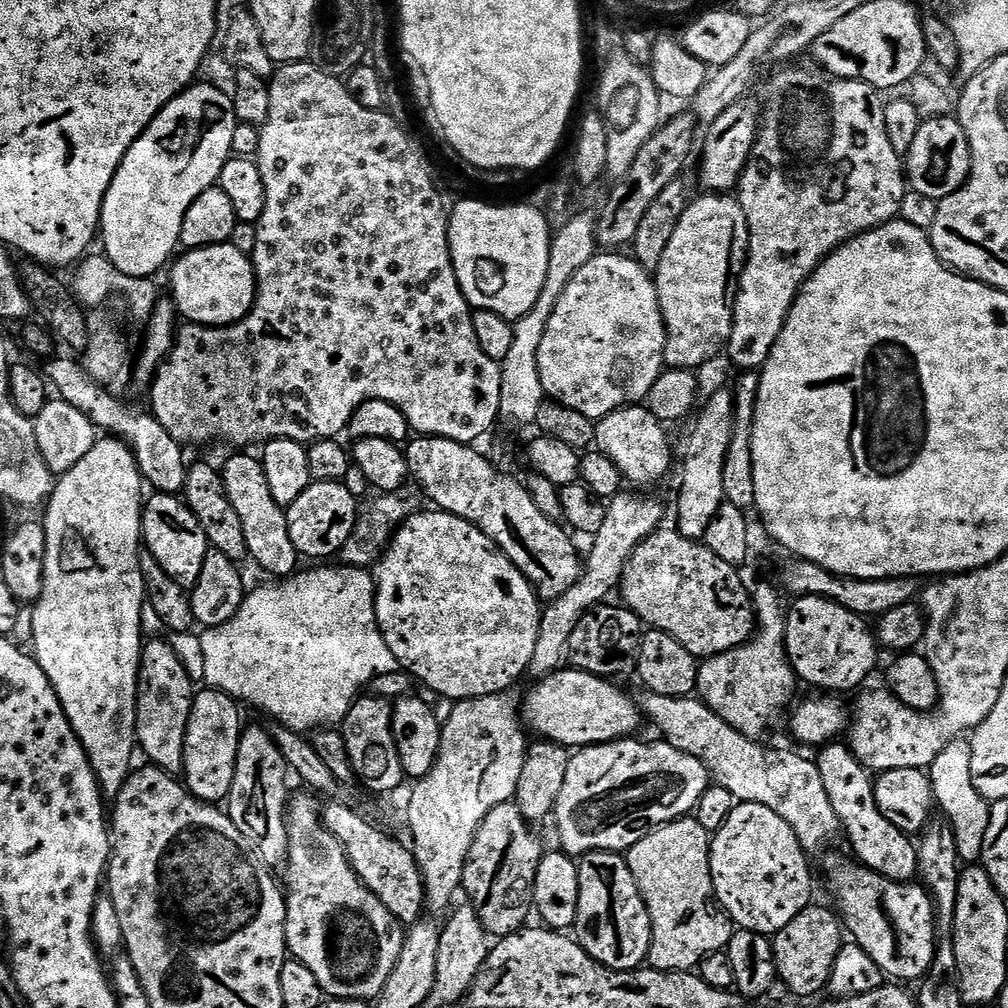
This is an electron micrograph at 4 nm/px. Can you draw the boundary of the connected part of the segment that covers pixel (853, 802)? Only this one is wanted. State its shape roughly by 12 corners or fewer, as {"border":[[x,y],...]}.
{"border":[[841,742],[815,753],[855,859],[917,879],[913,837],[882,816],[873,777]]}

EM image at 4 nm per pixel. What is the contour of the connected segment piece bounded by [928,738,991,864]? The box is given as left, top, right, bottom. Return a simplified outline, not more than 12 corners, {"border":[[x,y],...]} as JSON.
{"border":[[947,741],[928,769],[956,852],[974,864],[991,805],[973,782],[972,745]]}

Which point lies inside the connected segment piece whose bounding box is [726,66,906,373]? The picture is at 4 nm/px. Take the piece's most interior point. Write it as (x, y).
(822, 171)

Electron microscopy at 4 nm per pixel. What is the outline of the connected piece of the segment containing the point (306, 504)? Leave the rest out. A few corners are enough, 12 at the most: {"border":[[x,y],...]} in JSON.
{"border":[[311,483],[286,509],[301,557],[334,557],[358,517],[347,483]]}

